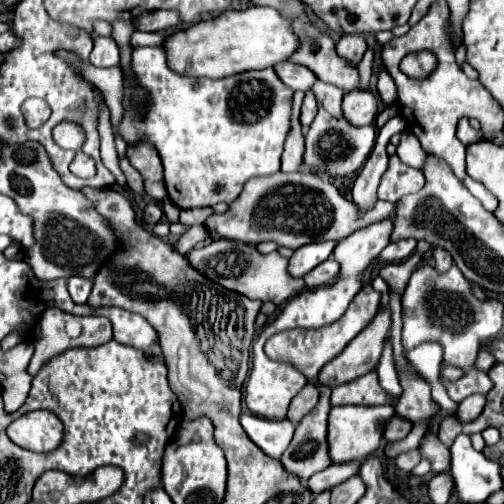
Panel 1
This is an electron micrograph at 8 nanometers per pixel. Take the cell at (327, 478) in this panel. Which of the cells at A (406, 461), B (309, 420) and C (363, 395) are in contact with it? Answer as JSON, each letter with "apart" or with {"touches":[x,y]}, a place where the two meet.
{"A":"apart","B":{"touches":[317,472]},"C":"apart"}

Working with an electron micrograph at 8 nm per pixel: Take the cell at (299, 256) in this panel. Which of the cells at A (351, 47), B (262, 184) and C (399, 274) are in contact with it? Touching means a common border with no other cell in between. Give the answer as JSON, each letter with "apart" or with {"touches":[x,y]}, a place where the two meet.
{"A":"apart","B":{"touches":[315,242]},"C":"apart"}

